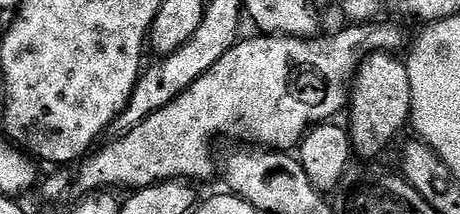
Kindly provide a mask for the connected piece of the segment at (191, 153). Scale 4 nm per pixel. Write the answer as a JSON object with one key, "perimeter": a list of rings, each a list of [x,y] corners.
{"perimeter":[[[351,23],[343,29],[340,33],[335,33],[332,37],[323,37],[324,35],[316,35],[310,39],[305,37],[285,37],[282,35],[254,35],[248,41],[245,39],[239,39],[235,46],[225,53],[201,77],[197,79],[189,88],[186,89],[177,99],[169,102],[165,107],[154,112],[153,115],[147,116],[142,123],[137,124],[129,132],[118,136],[115,142],[96,150],[89,158],[86,158],[77,175],[77,189],[81,195],[90,195],[94,192],[100,192],[101,190],[107,191],[110,189],[118,189],[121,187],[123,191],[134,191],[137,189],[144,189],[145,186],[153,186],[157,182],[163,181],[176,181],[176,180],[190,180],[197,183],[209,178],[215,171],[217,171],[217,163],[215,165],[213,161],[213,151],[211,149],[211,141],[217,138],[219,135],[227,135],[229,137],[236,137],[239,141],[252,141],[250,143],[255,147],[266,147],[268,150],[276,151],[291,151],[298,146],[299,142],[303,140],[303,134],[308,129],[314,129],[316,125],[326,125],[334,122],[335,117],[339,112],[348,108],[351,94],[353,92],[353,82],[355,74],[359,71],[359,66],[371,56],[372,53],[389,53],[394,54],[395,49],[399,49],[403,45],[403,29],[399,25],[383,25],[384,23]]]}

